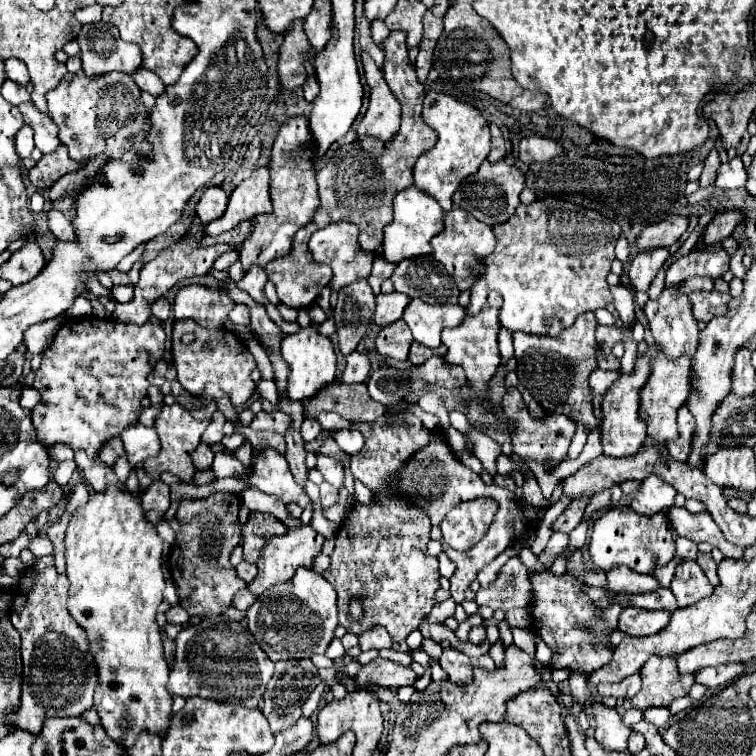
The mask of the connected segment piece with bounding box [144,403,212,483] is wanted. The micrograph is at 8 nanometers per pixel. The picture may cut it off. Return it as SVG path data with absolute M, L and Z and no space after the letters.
M178 403L174 405L164 405L160 415L156 417L156 431L160 435L160 441L162 441L162 449L156 457L148 459L144 463L144 469L146 473L152 473L152 475L160 475L162 471L170 471L172 475L176 475L182 483L194 483L194 463L192 463L192 451L196 449L196 445L200 443L200 437L202 433L206 431L206 427L210 425L212 421L212 409L200 409L200 411L186 411L182 409Z

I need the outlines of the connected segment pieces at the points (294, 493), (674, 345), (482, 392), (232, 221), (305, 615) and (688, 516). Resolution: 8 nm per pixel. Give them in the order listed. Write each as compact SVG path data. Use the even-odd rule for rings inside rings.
M274 449L260 453L260 461L256 461L254 465L250 483L262 493L280 497L284 503L298 503L300 507L306 507L310 503L310 497L292 481L286 457Z
M664 289L662 295L656 301L648 301L644 305L644 315L648 319L648 327L654 335L654 341L662 347L662 353L672 361L678 359L682 355L688 355L690 359L694 359L696 347L698 347L698 323L692 317L692 307L686 295L678 293L676 289Z
M490 293L488 303L484 305L484 309L476 317L466 317L456 329L444 329L444 333L442 333L442 343L448 347L444 361L450 363L450 365L460 365L464 369L464 375L466 375L466 383L462 387L458 387L456 391L458 391L458 397L468 403L468 425L472 429L482 431L482 433L488 433L494 427L504 429L506 433L516 431L514 421L500 419L494 413L486 411L490 407L490 401L488 401L488 395L486 395L488 383L502 363L500 351L498 351L498 341L496 341L498 331L500 331L500 321L498 321L500 307L502 307L502 297L498 293Z
M268 167L254 169L252 177L244 179L230 195L228 209L224 217L218 217L216 221L206 225L208 235L220 235L224 231L230 231L242 221L254 219L260 213L270 213L270 193L268 193Z
M298 569L292 581L274 585L268 593L262 593L254 605L248 607L246 621L256 643L274 663L282 659L310 659L316 653L324 653L334 637L338 625L336 591L320 573Z
M672 507L670 517L672 517L672 525L676 529L676 535L688 537L696 543L706 541L712 547L720 549L724 553L724 557L728 557L728 559L740 559L744 555L742 547L736 547L736 545L724 541L724 535L720 533L720 529L716 529L716 523L712 523L712 517L708 517L706 511L692 515L688 509Z

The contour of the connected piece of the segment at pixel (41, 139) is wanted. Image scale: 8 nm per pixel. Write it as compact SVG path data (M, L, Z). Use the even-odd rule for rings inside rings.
M28 101L18 107L20 113L24 113L24 121L34 129L34 143L42 153L52 153L60 145L58 141L58 129L54 121L46 113L38 113L34 109L34 103ZM28 117L28 119L26 119Z

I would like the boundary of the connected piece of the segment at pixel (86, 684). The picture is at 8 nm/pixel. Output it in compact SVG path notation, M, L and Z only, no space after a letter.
M38 557L34 559L34 565L28 567L20 579L18 585L18 597L14 597L14 605L10 609L10 621L22 635L22 693L20 693L20 705L6 709L6 725L14 729L24 729L32 735L38 735L44 721L48 717L78 717L84 711L94 707L92 695L96 687L100 685L98 679L98 667L90 655L88 649L88 637L86 631L76 625L76 621L68 613L68 587L70 581L66 575L58 575L52 557Z

